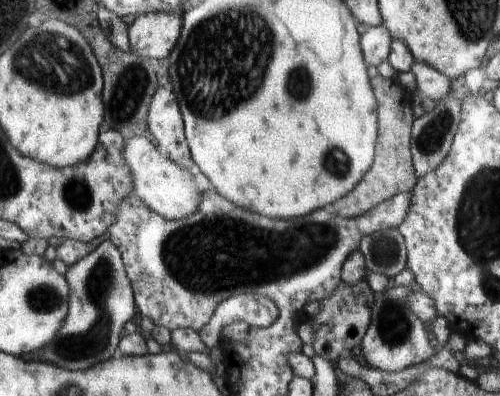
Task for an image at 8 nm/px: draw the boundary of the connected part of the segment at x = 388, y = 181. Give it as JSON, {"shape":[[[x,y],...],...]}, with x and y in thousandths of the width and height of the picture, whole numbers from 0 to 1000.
{"shape":[[[752,189],[742,199],[742,217],[756,255],[756,346],[752,354],[750,399],[744,422],[728,439],[716,467],[688,497],[650,520],[660,538],[686,551],[714,551],[736,538],[758,513],[788,497],[800,485],[822,485],[836,457],[826,402],[822,394],[822,326],[820,311],[812,321],[812,306],[792,285],[796,270],[812,275],[820,285],[820,260],[796,255],[784,240],[784,199]]]}

